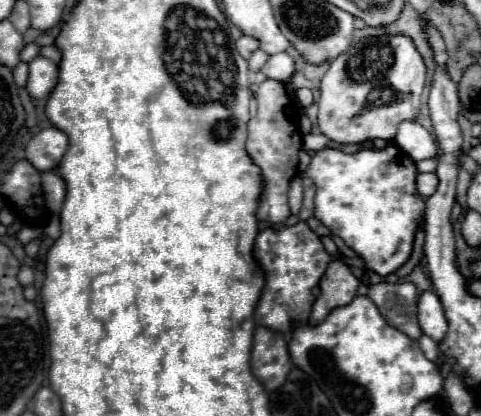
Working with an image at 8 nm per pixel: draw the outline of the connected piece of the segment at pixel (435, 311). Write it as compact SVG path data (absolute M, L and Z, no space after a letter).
M423 292L417 302L419 308L419 326L435 342L441 342L447 332L447 320L441 308L441 302L435 292Z

